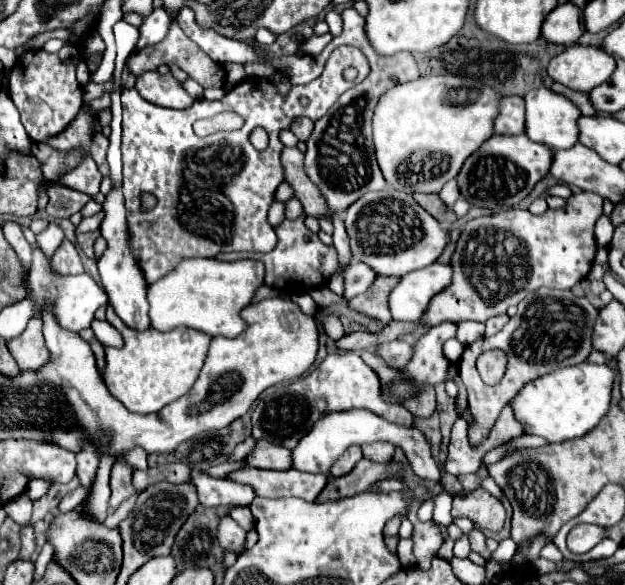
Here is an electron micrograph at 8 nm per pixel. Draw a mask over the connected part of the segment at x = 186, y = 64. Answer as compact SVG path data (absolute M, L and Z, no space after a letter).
M171 26L167 38L161 40L159 44L147 46L141 52L131 54L127 58L127 68L129 68L129 72L133 76L139 76L139 74L143 74L147 70L157 70L159 66L179 66L183 72L187 72L189 78L197 80L203 88L223 88L225 86L225 70L223 70L223 66L217 64L217 62L213 62L195 42L191 42L183 34L183 30L179 26Z

